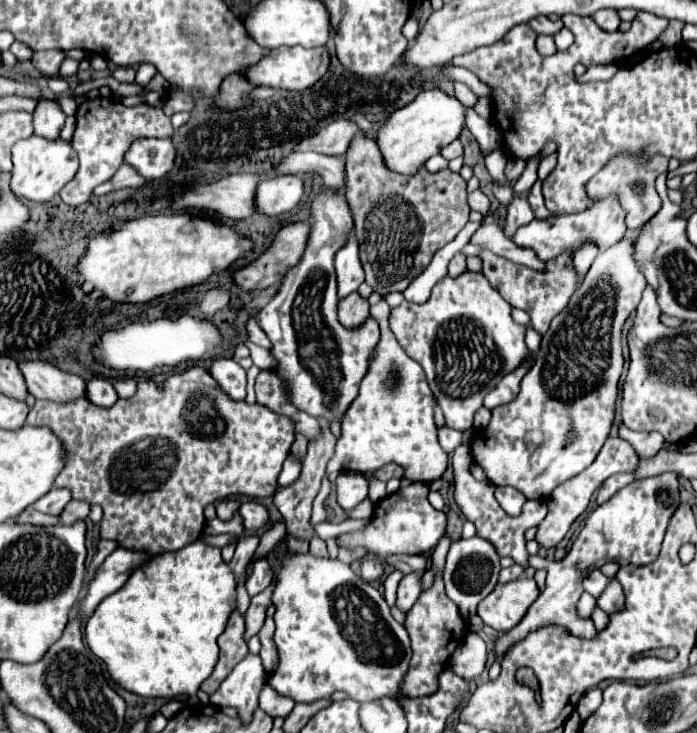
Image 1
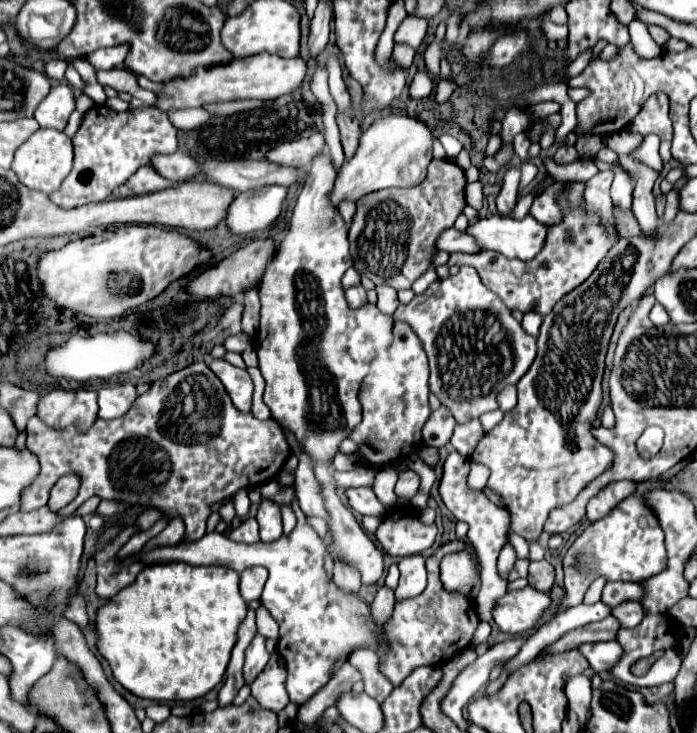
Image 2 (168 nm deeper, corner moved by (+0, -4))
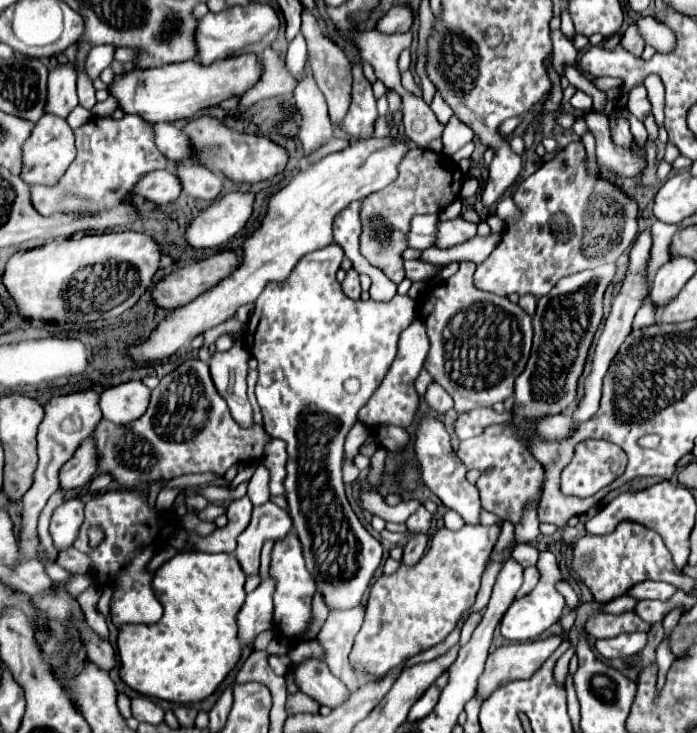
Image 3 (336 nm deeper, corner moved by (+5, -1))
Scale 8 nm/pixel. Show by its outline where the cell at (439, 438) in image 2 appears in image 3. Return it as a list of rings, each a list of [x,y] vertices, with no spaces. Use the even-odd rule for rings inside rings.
[[[435,381],[427,387],[425,401],[429,403],[429,407],[431,407],[437,415],[443,415],[445,411],[449,411],[449,409],[453,407],[453,399],[449,397],[449,393],[445,393],[445,389],[441,389],[441,385],[437,385]]]

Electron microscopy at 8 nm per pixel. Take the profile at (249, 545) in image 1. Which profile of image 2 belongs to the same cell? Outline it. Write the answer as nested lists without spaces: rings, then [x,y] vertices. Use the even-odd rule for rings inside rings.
[[[248,518],[246,522],[242,522],[242,526],[238,526],[238,528],[232,530],[230,540],[242,544],[260,542],[260,538],[258,538],[258,522],[254,518]]]

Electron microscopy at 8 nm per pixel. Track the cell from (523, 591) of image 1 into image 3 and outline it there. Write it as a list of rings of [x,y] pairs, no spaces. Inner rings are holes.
[[[541,551],[537,562],[537,569],[541,573],[541,579],[537,583],[537,587],[517,599],[515,603],[511,603],[511,607],[505,611],[503,619],[501,619],[501,635],[509,641],[529,641],[529,639],[537,639],[545,629],[549,629],[553,623],[559,621],[559,617],[563,615],[565,609],[565,597],[557,591],[557,583],[563,579],[561,569],[557,557],[550,551]]]

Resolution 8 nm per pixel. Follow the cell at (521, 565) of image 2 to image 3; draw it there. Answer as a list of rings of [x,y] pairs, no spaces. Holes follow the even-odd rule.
[[[517,545],[511,553],[511,557],[515,557],[523,567],[529,567],[529,565],[535,565],[537,559],[539,559],[539,549],[533,547],[533,545]]]

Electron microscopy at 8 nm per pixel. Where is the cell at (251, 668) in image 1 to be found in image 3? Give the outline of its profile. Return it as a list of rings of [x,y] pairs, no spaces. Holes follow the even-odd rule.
[[[265,577],[261,585],[247,595],[237,623],[239,623],[239,637],[245,645],[253,645],[253,639],[261,633],[267,631],[273,625],[273,591],[275,591],[275,581],[273,577]]]

